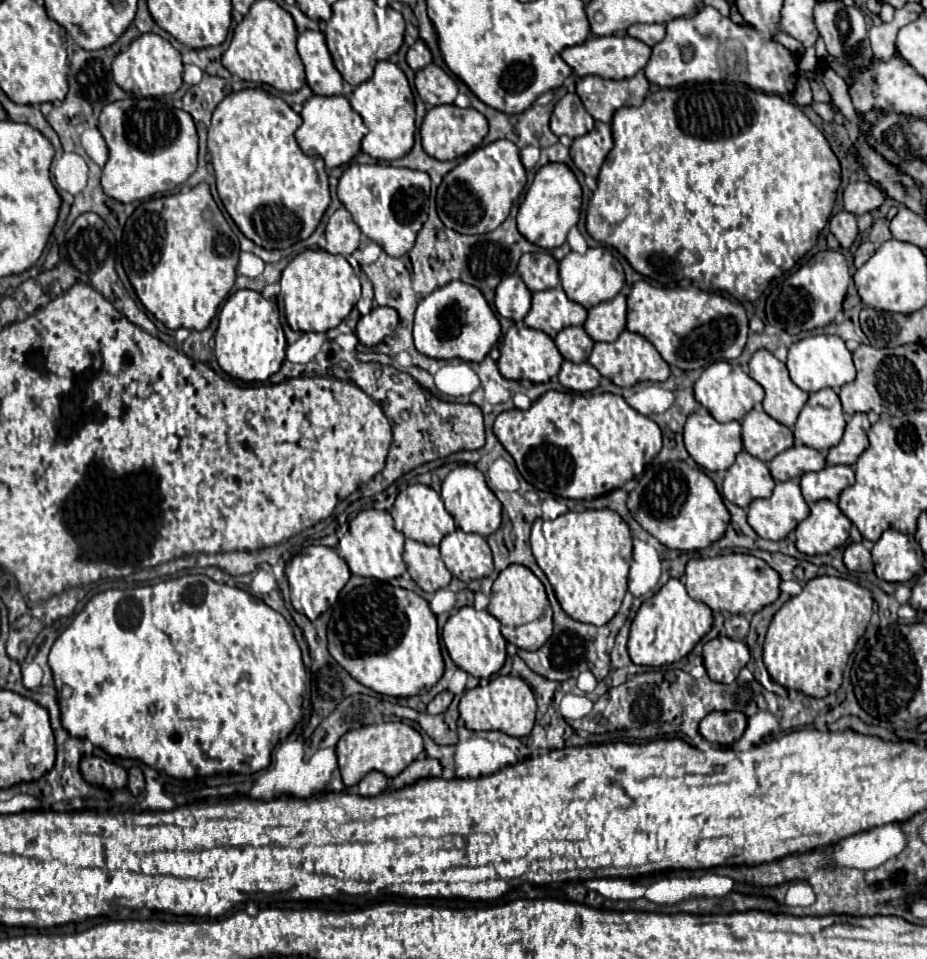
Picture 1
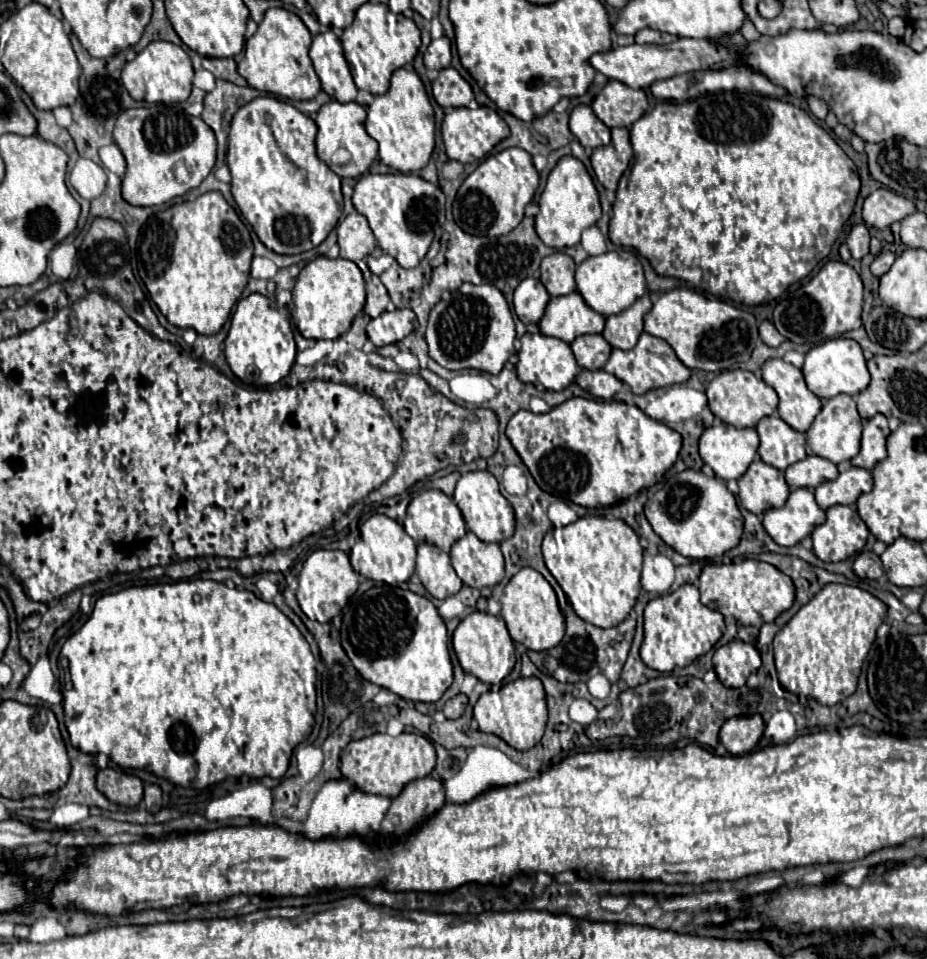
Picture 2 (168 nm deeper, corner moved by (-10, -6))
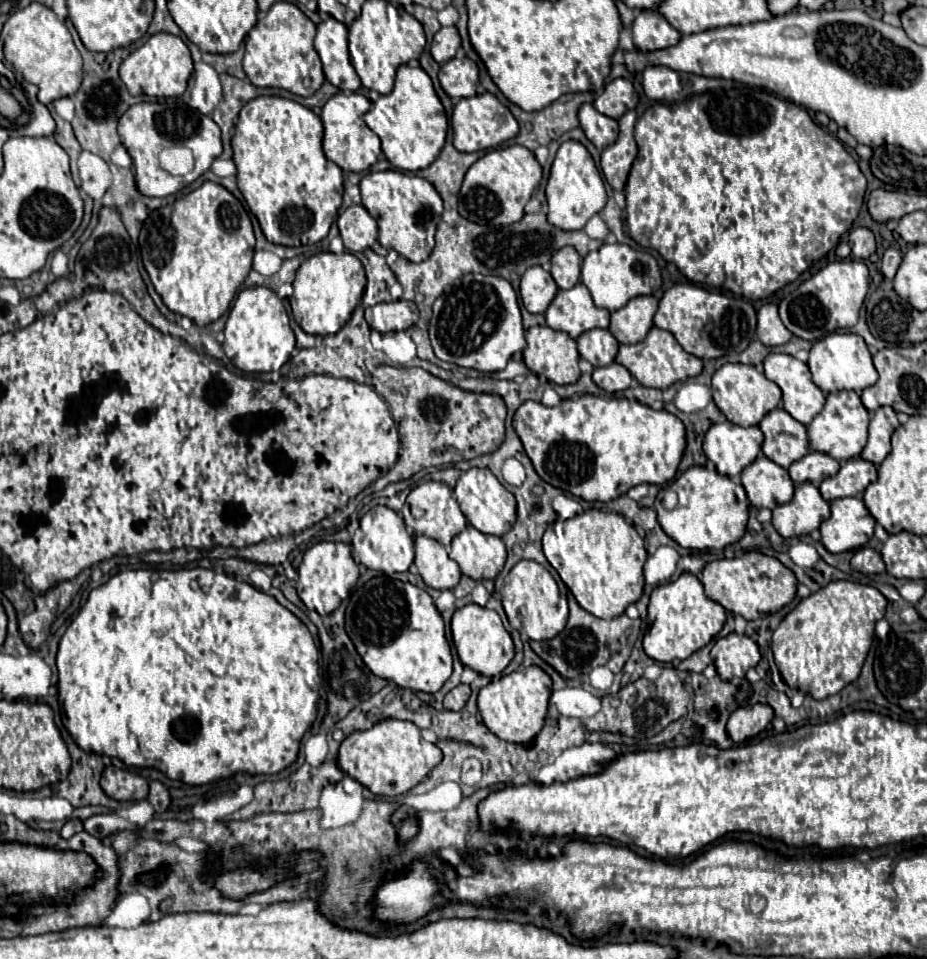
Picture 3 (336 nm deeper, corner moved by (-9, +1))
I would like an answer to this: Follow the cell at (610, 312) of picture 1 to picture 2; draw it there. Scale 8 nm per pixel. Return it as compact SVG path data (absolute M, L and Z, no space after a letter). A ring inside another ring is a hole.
M644 294L642 298L638 298L632 306L622 310L620 314L608 316L606 318L606 328L602 332L604 340L612 348L620 348L620 350L634 348L634 344L638 342L638 336L642 334L642 328L644 328L642 318L650 308L652 308L650 296Z

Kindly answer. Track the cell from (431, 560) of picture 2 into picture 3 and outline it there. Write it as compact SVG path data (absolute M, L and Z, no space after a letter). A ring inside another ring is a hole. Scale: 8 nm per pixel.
M423 535L415 537L415 565L425 585L439 591L453 589L461 579L461 569L449 557L447 547Z

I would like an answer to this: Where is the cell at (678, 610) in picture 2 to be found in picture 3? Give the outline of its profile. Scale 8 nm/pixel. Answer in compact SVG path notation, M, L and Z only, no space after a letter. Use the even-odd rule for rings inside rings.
M683 573L679 579L653 589L647 617L649 631L643 637L643 649L651 659L659 663L687 659L691 653L705 647L721 631L725 619L725 609L705 597L701 581L693 573Z

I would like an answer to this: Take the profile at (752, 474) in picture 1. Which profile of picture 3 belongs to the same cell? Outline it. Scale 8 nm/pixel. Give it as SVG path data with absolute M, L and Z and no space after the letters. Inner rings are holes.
M759 455L741 473L741 483L753 507L775 509L793 499L793 483L787 469L773 463L765 455Z

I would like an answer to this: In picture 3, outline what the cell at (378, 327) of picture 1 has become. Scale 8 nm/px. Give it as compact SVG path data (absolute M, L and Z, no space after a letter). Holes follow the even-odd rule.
M399 299L366 308L364 317L371 329L379 333L387 333L387 331L403 331L413 327L419 319L419 311L415 303Z

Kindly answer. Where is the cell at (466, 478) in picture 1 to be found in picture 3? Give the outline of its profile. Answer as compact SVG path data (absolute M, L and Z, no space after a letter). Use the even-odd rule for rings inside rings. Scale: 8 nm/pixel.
M469 469L465 473L461 473L457 485L455 485L455 499L463 511L463 515L467 517L467 521L483 531L483 533L489 533L489 535L505 535L513 525L515 525L515 513L517 513L517 503L515 503L515 497L513 493L509 493L501 483L499 479L487 471L487 469Z

